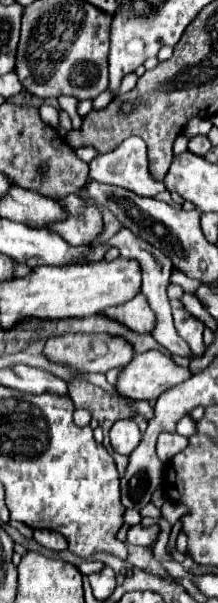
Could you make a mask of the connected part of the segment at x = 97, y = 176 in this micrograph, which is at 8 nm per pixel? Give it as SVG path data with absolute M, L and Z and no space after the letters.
M137 136L127 138L119 148L107 154L99 154L97 158L93 158L89 168L91 180L123 186L125 190L131 190L139 196L153 198L165 190L163 182L151 178L147 170L147 146Z

